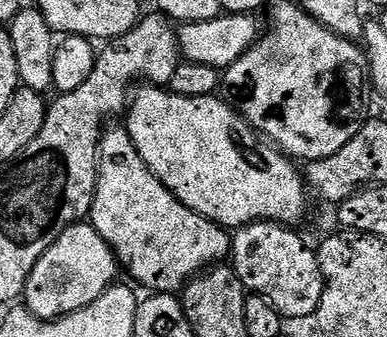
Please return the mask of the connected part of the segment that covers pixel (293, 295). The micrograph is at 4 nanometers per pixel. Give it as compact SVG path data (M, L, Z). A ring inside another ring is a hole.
M255 221L249 225L243 225L241 229L231 234L231 269L236 272L249 294L266 299L283 318L316 314L324 290L324 276L320 270L317 250L313 246L311 249L294 230L295 228L274 221Z

